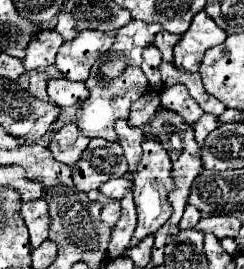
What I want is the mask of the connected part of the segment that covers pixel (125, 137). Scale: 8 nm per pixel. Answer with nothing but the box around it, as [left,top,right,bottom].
[117,120,143,176]

